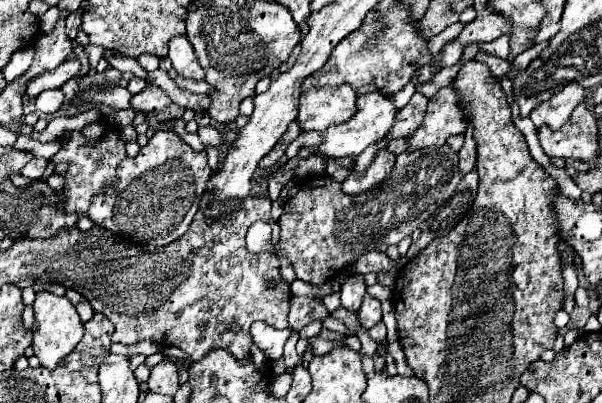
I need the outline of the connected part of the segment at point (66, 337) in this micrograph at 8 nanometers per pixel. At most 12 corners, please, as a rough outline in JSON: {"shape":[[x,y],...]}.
{"shape":[[37,292],[33,350],[53,370],[83,338],[63,296]]}

